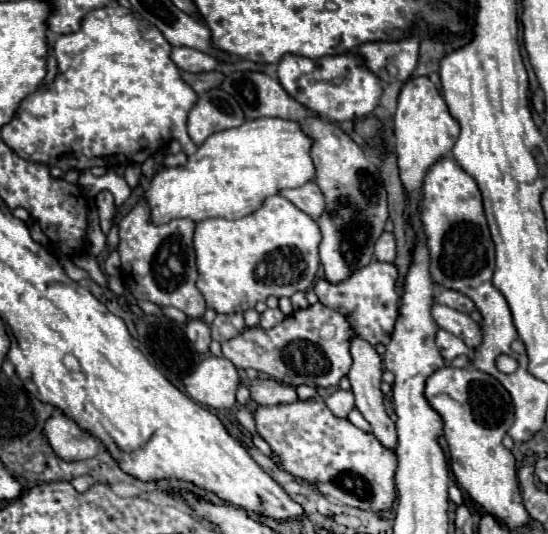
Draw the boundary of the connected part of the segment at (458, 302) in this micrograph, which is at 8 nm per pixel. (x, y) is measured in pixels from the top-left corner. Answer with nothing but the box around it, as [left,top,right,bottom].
[434,286,474,314]

